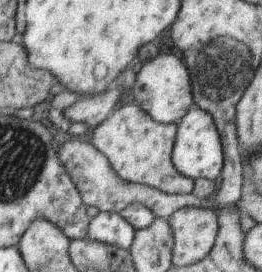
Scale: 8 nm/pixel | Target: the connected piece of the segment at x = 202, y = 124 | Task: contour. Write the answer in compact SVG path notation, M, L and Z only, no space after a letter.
M200 107L191 108L177 123L174 148L171 151L171 161L181 175L192 179L204 177L214 181L223 168L222 137L216 128L211 113Z

